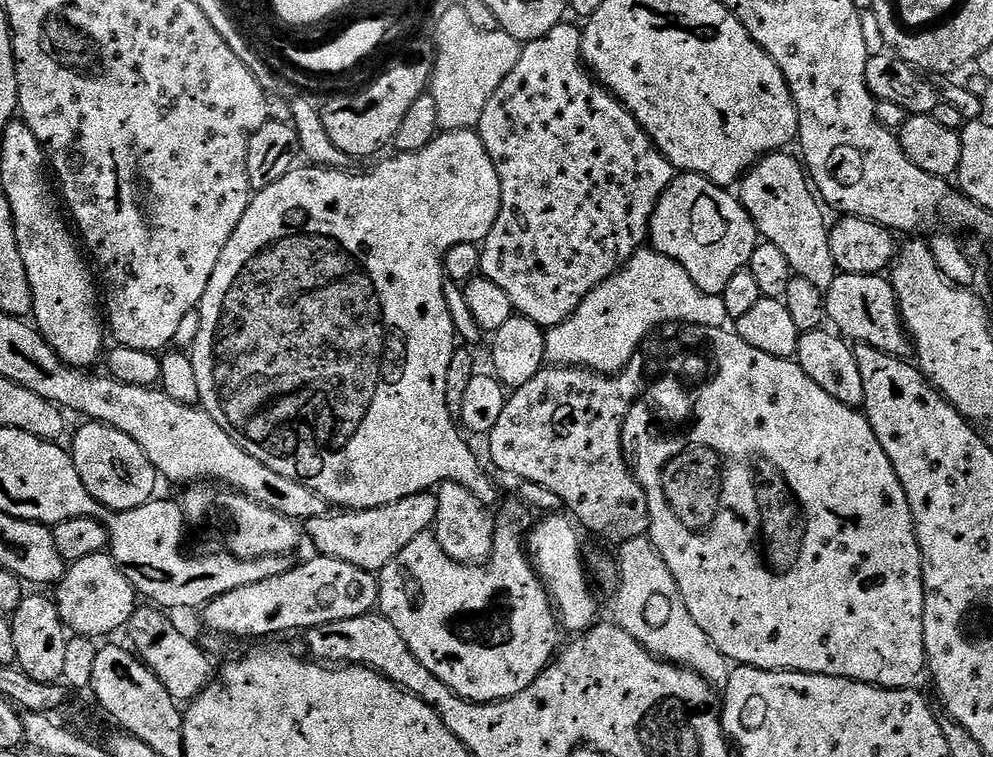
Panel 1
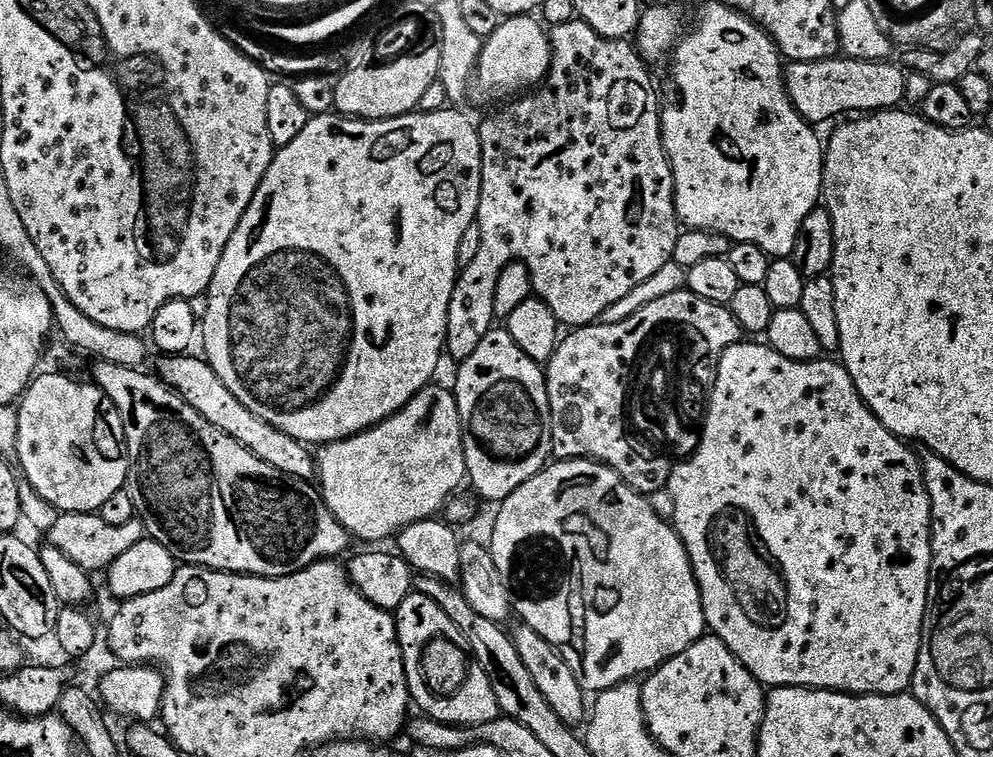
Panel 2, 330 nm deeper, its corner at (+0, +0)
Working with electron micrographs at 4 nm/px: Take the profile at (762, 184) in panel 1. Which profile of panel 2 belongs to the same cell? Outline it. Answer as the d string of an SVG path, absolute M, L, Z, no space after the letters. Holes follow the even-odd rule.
M722 2L708 4L696 29L689 31L681 39L671 53L672 60L672 84L680 97L676 104L663 109L660 117L660 133L664 139L664 152L668 155L668 161L672 163L672 177L674 178L674 190L676 191L676 219L685 229L698 232L716 232L719 236L725 236L730 242L737 244L753 244L762 246L766 254L773 258L791 257L794 250L794 242L798 242L798 230L802 230L802 222L806 222L806 214L810 214L822 200L824 190L824 150L820 136L815 127L798 114L794 102L788 96L784 85L785 61L782 59L779 48L769 36L765 28L755 24L752 19L737 12L735 8L726 6Z

